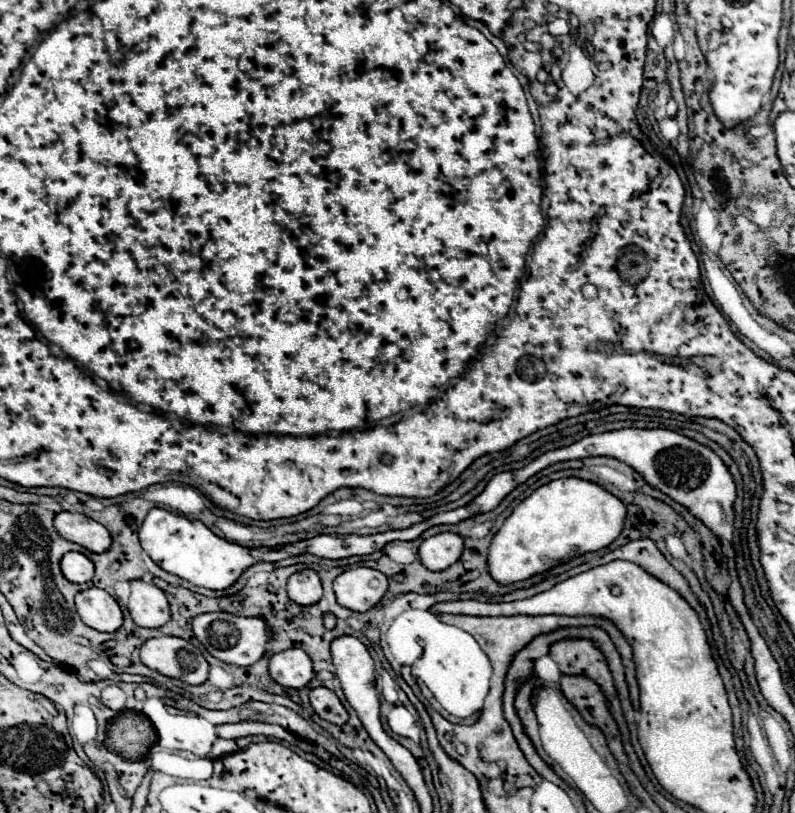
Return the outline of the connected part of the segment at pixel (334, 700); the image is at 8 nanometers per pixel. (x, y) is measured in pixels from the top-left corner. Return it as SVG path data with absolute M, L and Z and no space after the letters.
M315 687L311 689L309 693L309 701L311 701L311 707L315 709L315 713L329 721L329 723L335 723L335 725L345 725L349 715L345 711L345 707L341 705L339 697L327 689L327 687Z

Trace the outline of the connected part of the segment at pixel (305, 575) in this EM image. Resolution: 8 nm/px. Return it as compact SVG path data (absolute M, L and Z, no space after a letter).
M303 569L293 573L287 583L287 593L289 593L289 599L295 601L297 605L303 605L303 607L315 605L323 595L319 575L313 569Z

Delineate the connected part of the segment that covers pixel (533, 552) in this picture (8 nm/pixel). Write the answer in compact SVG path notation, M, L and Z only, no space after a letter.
M575 477L551 481L521 501L495 533L489 545L489 575L499 585L513 585L577 555L599 551L619 537L625 513L615 495L591 481Z

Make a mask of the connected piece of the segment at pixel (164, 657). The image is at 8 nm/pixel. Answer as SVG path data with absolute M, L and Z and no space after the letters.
M169 635L145 641L141 647L141 663L189 685L205 683L209 673L209 663L193 643Z

